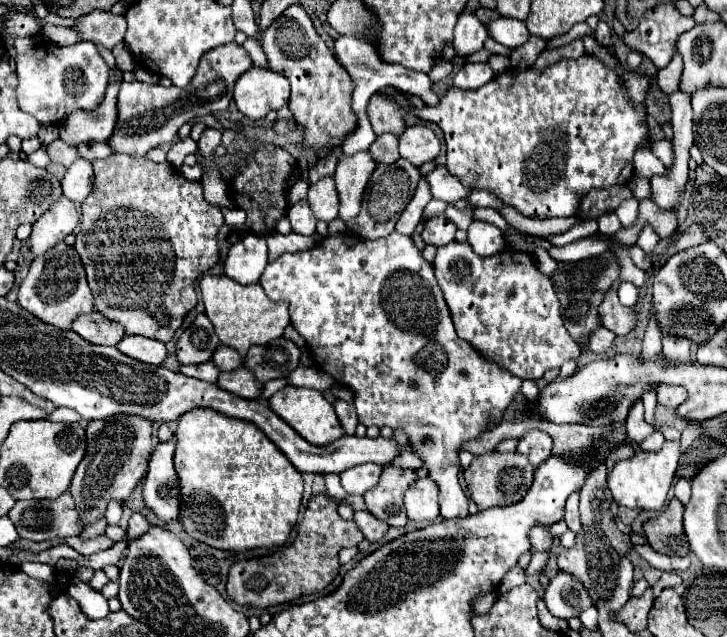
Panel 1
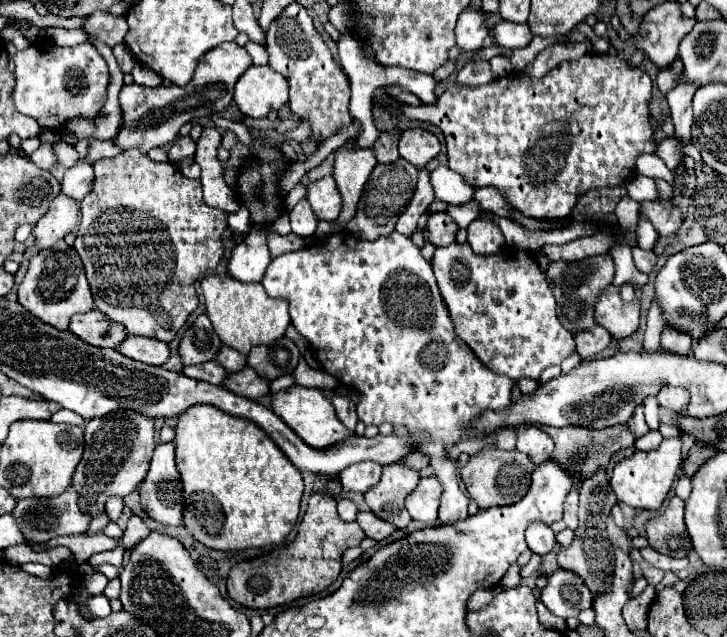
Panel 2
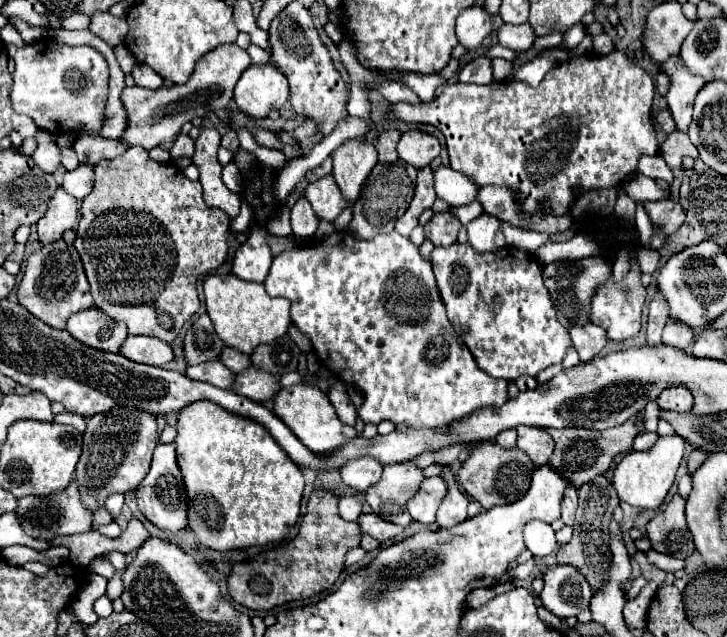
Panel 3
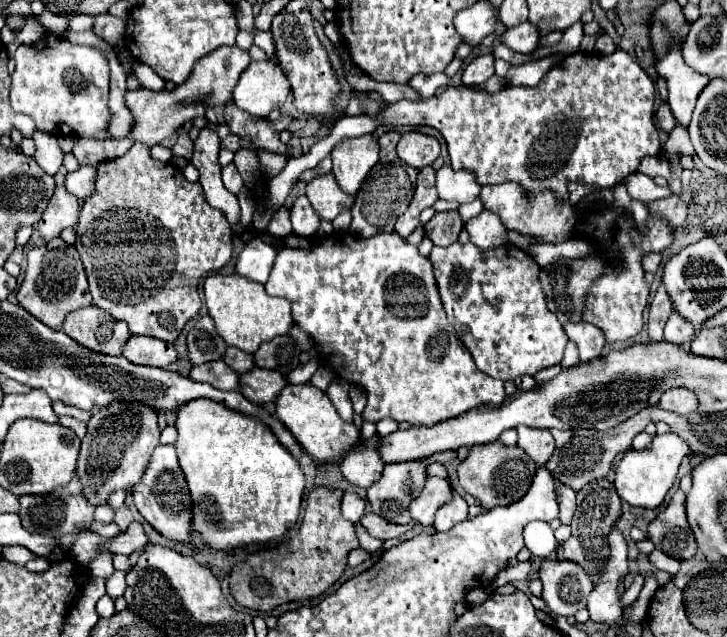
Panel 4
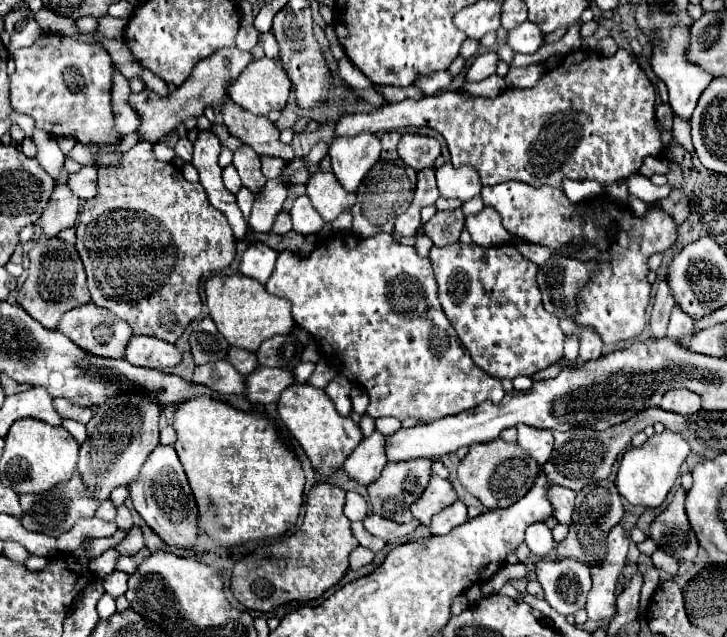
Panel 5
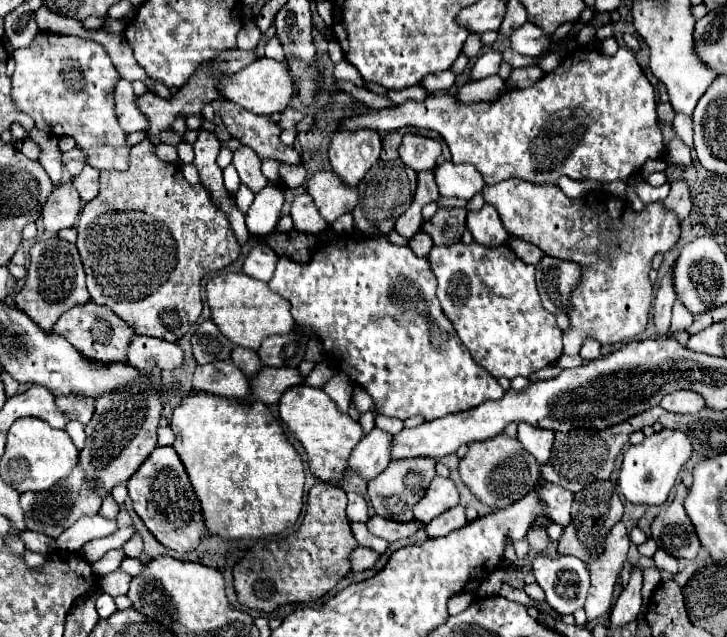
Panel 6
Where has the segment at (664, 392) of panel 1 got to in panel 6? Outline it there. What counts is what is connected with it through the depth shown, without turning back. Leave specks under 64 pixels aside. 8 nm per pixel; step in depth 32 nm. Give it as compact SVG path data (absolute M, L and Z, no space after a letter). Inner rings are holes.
M676 390L672 394L666 394L660 402L660 406L668 412L678 412L678 414L696 414L704 408L704 400L692 392L692 390Z

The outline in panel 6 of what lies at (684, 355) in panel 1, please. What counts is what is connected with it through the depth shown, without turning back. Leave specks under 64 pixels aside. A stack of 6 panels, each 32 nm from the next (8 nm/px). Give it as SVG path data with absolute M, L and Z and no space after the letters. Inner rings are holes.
M676 300L676 302L674 302L674 308L672 308L670 336L672 336L672 338L676 338L676 336L682 338L682 332L686 332L692 322L694 322L694 316L680 304L680 300Z

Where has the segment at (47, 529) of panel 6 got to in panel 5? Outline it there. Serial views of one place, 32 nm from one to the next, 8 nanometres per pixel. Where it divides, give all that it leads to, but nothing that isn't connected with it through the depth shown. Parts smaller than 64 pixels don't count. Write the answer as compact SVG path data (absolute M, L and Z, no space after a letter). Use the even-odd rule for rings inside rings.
M74 472L66 484L58 484L50 492L22 494L20 504L22 504L22 526L30 532L46 532L48 536L60 536L68 530L72 530L72 526L80 518L92 518L98 508L98 502L90 500L90 496L86 494L86 488L84 488L78 472Z

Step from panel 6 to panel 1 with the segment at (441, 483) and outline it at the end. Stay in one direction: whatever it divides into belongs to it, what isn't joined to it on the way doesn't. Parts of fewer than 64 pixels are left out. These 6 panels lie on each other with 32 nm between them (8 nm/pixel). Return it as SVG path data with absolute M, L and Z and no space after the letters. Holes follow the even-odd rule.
M428 476L418 478L404 494L404 508L410 520L434 522L440 516L436 484Z

